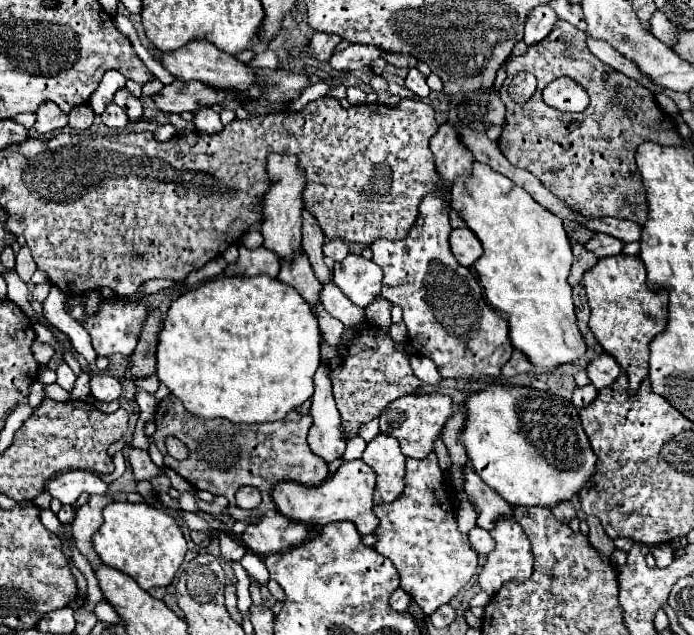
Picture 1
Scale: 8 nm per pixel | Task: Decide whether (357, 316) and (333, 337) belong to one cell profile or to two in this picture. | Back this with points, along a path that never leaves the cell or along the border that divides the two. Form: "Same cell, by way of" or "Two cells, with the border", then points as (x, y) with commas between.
Two cells, with the border (320, 301), (322, 302), (325, 311), (327, 311), (327, 313), (329, 313), (331, 317), (334, 317), (335, 319), (341, 321), (343, 325)

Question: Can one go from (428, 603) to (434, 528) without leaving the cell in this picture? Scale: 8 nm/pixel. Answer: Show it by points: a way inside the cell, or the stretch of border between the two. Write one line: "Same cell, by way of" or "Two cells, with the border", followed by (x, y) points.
Same cell, by way of (429, 604), (433, 594)

